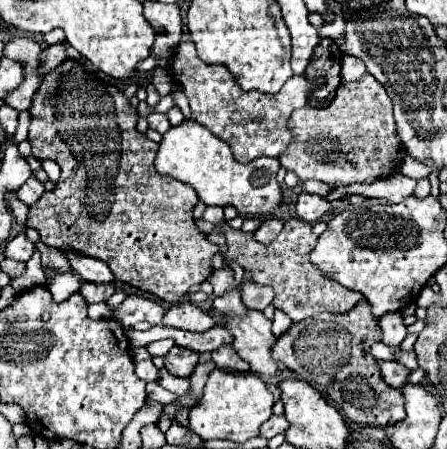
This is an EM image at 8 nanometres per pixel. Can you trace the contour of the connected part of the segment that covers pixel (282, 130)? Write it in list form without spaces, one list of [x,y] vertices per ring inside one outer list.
[[[181,42],[177,46],[169,72],[189,98],[193,120],[209,128],[217,138],[225,140],[233,150],[233,156],[243,164],[259,156],[281,156],[281,152],[293,140],[293,130],[289,128],[293,110],[305,106],[307,98],[317,86],[317,82],[309,80],[305,74],[295,74],[277,94],[245,92],[223,64],[205,64],[197,56],[193,42]]]

